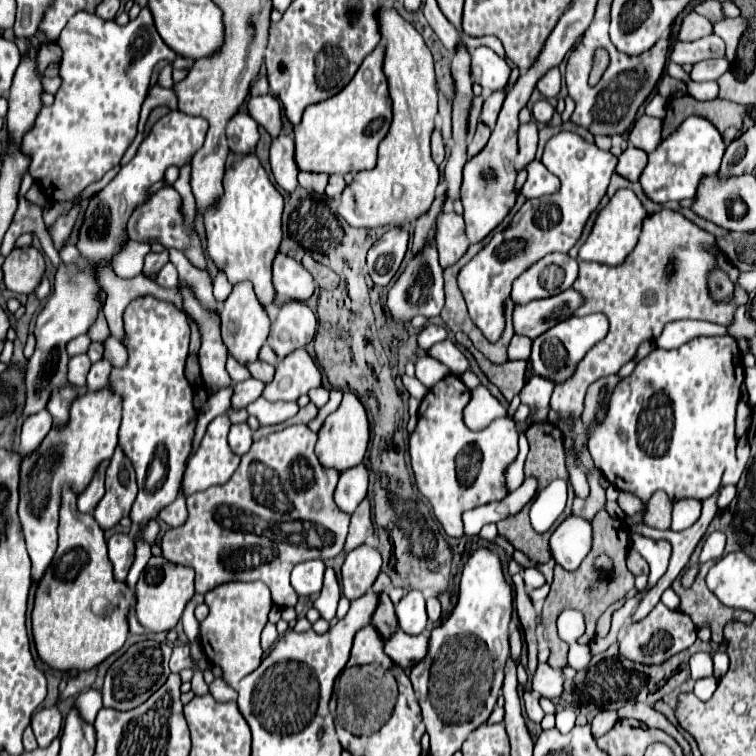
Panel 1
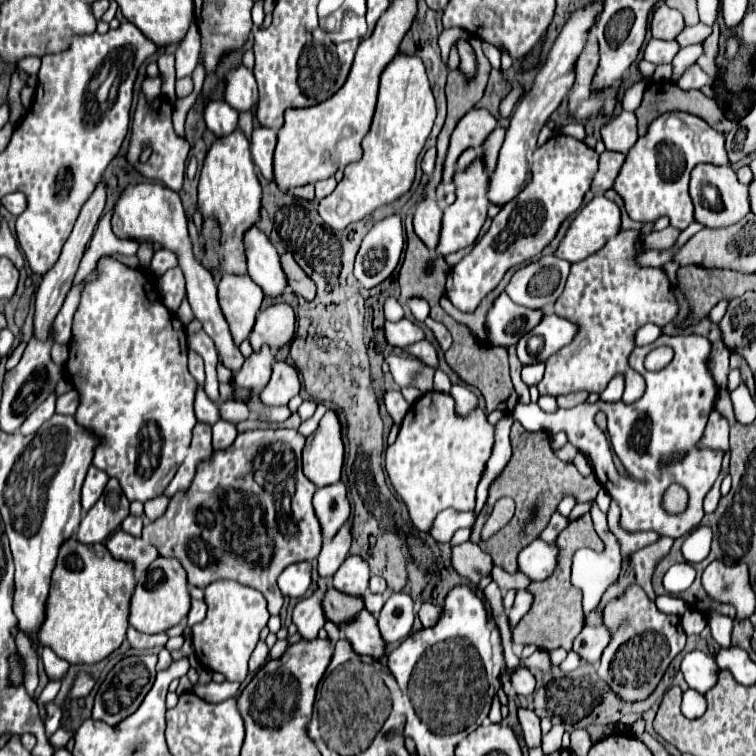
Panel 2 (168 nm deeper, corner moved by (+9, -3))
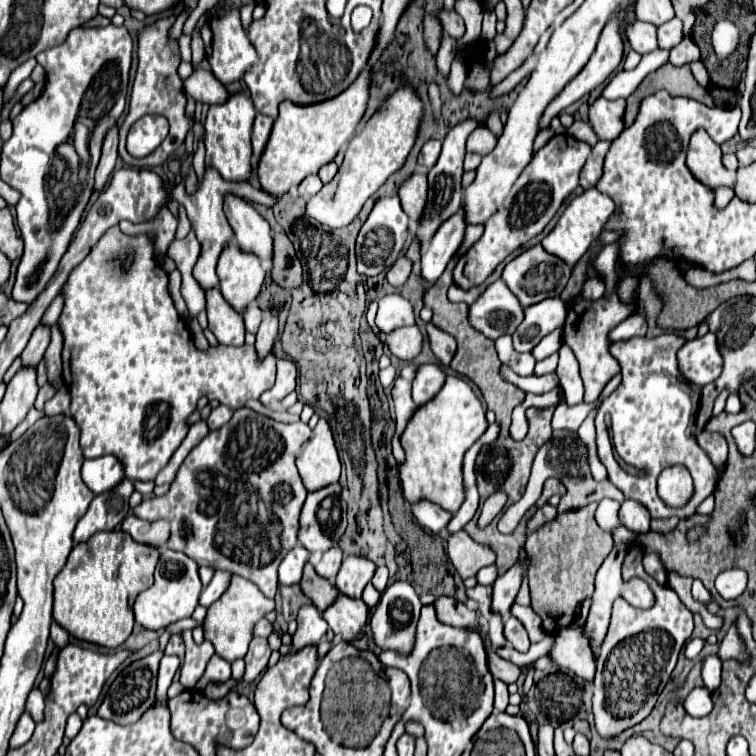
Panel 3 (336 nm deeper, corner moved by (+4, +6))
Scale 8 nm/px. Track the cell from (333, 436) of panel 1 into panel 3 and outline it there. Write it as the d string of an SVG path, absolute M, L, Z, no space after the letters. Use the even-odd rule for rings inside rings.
M320 418L312 430L312 438L304 444L304 450L296 458L302 482L310 492L324 488L326 484L338 482L340 460L334 444L334 434L326 418Z

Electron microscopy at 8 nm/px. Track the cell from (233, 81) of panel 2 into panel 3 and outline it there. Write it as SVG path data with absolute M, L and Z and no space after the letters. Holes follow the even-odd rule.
M232 10L226 16L216 18L216 20L208 20L202 28L202 40L204 40L204 46L206 46L206 58L212 66L212 72L222 84L238 82L250 70L252 60L256 58L256 50L250 44L248 34L244 32L244 28L240 24L240 12L238 10Z

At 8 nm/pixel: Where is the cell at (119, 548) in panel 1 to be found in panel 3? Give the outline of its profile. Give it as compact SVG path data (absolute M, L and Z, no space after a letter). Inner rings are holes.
M130 514L122 522L122 530L126 534L130 534L136 542L162 550L166 546L168 536L170 536L170 522L168 520L156 520L154 524L150 524L150 522L138 520L138 516Z

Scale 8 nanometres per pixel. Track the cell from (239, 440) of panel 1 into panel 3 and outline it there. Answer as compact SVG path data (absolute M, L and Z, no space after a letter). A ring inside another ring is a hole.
M218 406L218 408L214 408L212 414L208 416L208 426L210 426L212 430L218 430L222 424L228 424L228 422L232 420L232 414L234 414L232 408L228 408L228 406Z

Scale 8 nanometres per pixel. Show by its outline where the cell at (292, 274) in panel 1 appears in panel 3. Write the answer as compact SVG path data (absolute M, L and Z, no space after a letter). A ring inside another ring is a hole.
M228 196L224 200L224 212L234 230L240 250L258 256L262 266L270 270L274 254L274 238L270 232L270 224L260 216L254 206L250 206L238 196Z

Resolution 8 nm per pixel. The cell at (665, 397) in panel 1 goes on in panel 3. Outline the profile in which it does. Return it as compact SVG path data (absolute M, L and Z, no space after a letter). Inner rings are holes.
M666 332L654 338L630 338L614 342L610 352L622 366L622 384L602 402L598 408L598 420L610 412L610 436L618 456L636 468L646 470L646 476L620 474L610 480L624 494L626 500L636 500L648 508L652 518L678 516L686 520L694 516L696 508L708 498L718 484L718 470L714 468L708 454L696 442L696 414L700 408L700 386L690 384L678 366L676 350L686 344L686 338L674 332ZM682 464L692 472L694 498L684 508L668 508L656 494L656 478L664 468Z

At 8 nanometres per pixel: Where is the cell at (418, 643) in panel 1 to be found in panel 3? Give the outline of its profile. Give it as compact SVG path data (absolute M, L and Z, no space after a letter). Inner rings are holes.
M338 596L338 600L322 612L324 620L332 628L332 632L346 640L360 640L368 632L368 618L370 618L370 608L366 606L364 600L350 598L350 596Z

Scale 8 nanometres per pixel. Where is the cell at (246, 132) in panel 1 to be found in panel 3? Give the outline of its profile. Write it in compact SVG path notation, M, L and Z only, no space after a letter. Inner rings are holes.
M194 68L194 74L184 82L186 94L190 94L196 102L214 106L214 104L224 104L228 100L228 90L214 78L212 72Z

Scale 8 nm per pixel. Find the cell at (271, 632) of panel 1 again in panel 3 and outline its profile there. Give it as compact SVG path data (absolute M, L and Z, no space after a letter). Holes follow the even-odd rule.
M254 638L250 642L250 650L246 654L246 674L244 674L244 682L252 682L266 666L268 666L268 658L270 658L272 650L268 646L266 638Z

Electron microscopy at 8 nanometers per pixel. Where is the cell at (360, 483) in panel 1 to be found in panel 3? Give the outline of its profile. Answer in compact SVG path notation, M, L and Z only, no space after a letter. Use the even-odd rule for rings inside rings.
M328 484L316 492L310 492L300 514L302 532L298 534L300 544L312 554L322 554L338 542L346 530L346 518L340 508L342 486Z

